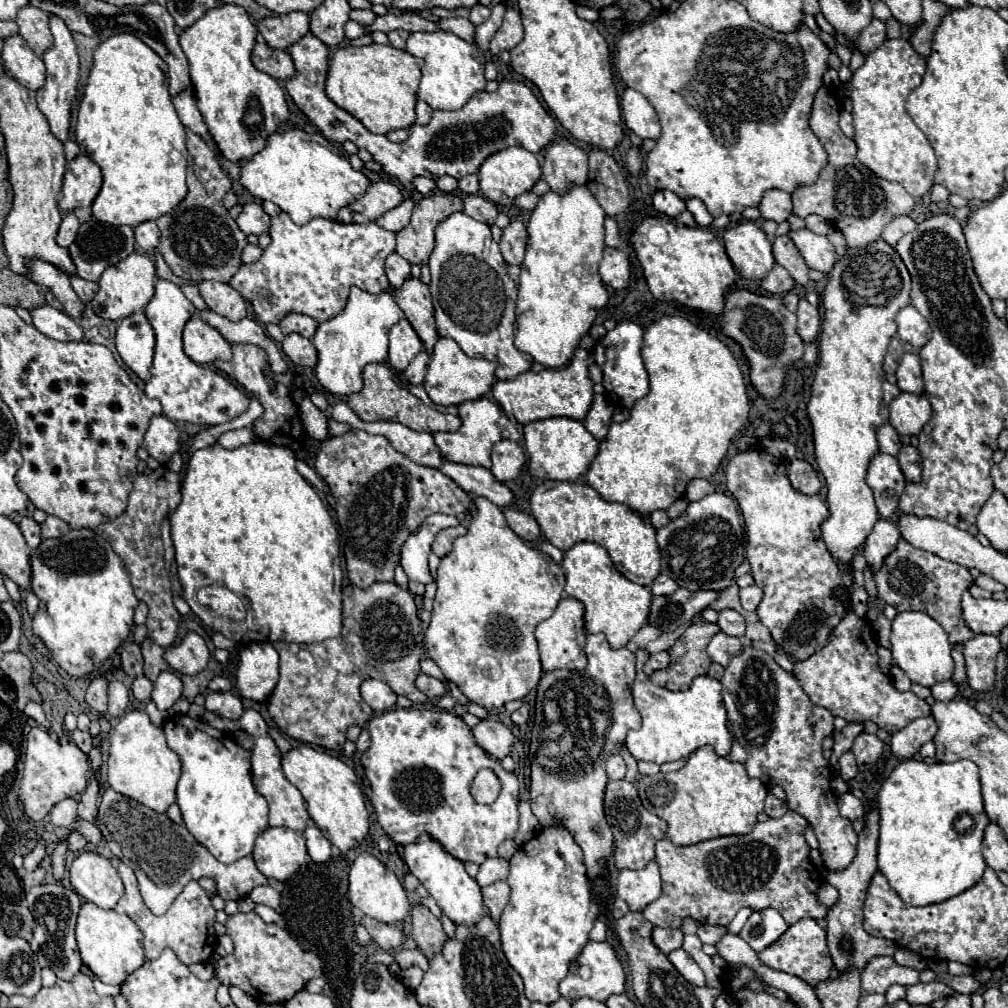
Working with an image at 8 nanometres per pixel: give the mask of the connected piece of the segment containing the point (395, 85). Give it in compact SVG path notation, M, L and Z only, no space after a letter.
M368 45L368 47L340 47L330 57L326 95L338 107L354 115L372 133L388 133L394 129L410 127L416 119L416 91L420 83L422 61L404 49L392 45Z

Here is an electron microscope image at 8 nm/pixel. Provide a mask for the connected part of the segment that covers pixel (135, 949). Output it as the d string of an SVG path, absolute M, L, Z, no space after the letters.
M84 903L78 913L76 941L82 963L104 983L120 985L128 975L132 975L136 969L144 965L142 933L128 915L120 915L116 911L104 911L92 903Z

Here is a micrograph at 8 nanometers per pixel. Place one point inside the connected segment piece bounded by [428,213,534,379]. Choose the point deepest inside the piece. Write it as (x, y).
(475, 301)

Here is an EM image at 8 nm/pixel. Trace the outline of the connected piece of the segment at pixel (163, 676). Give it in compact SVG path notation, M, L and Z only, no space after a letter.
M162 671L154 683L152 691L152 701L156 703L158 709L166 711L170 709L178 699L182 697L182 681L178 675L172 671Z

